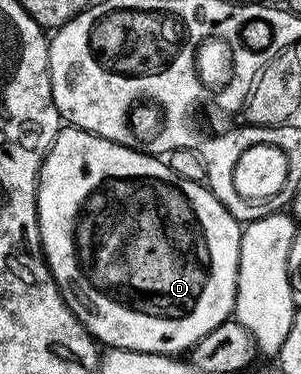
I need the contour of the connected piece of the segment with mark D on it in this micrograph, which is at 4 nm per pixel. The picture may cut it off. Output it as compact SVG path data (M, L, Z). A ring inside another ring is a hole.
M65 125L57 132L56 139L40 166L40 180L36 187L36 215L40 225L40 244L44 248L44 260L48 264L48 270L52 273L65 304L97 343L117 350L180 356L183 355L183 350L191 351L211 330L218 328L218 324L233 317L242 226L207 187L184 180L183 176L175 174L164 160L163 157L146 154L143 150L134 150L131 146L121 146L119 142L111 142L76 126Z

